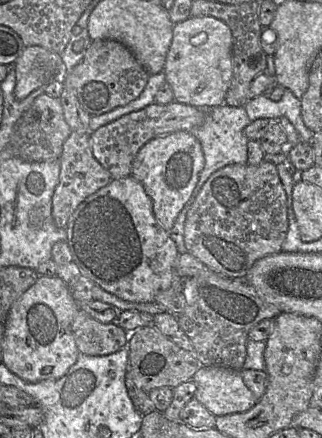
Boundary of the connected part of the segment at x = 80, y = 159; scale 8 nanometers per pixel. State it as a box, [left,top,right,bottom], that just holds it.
[52,132,112,229]

